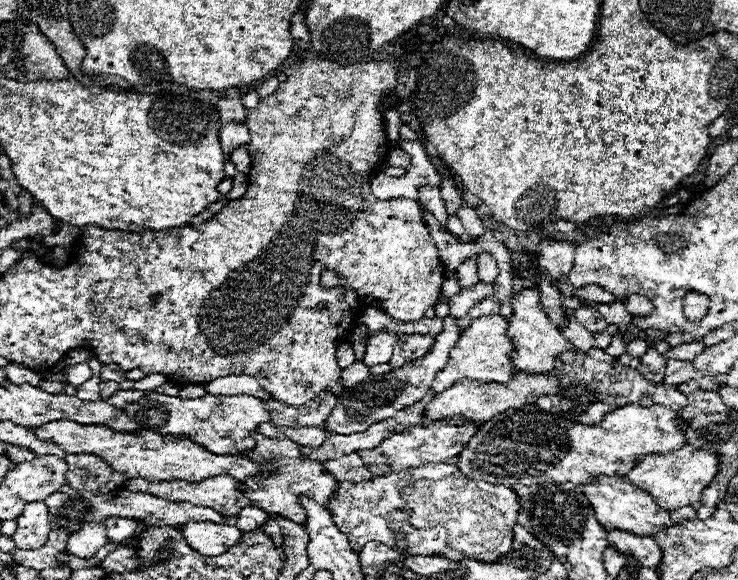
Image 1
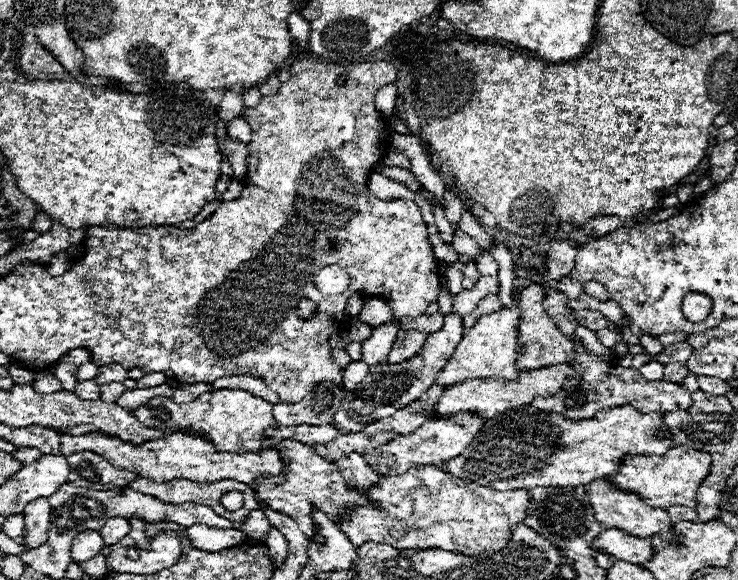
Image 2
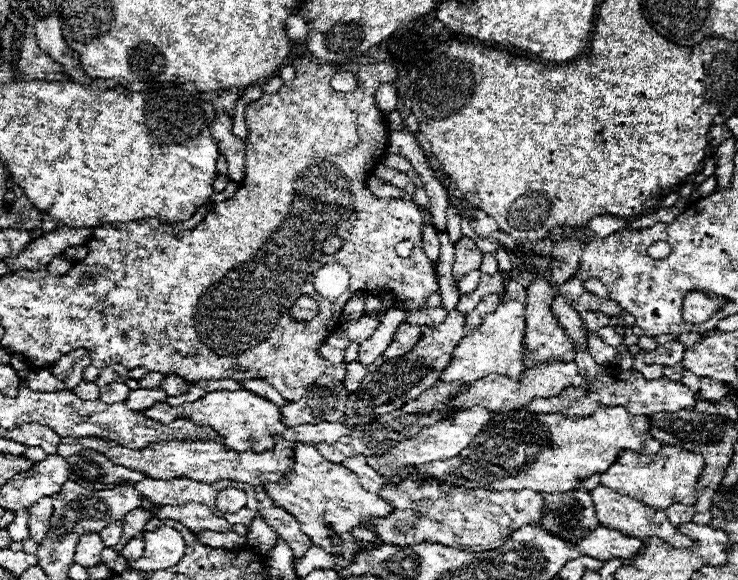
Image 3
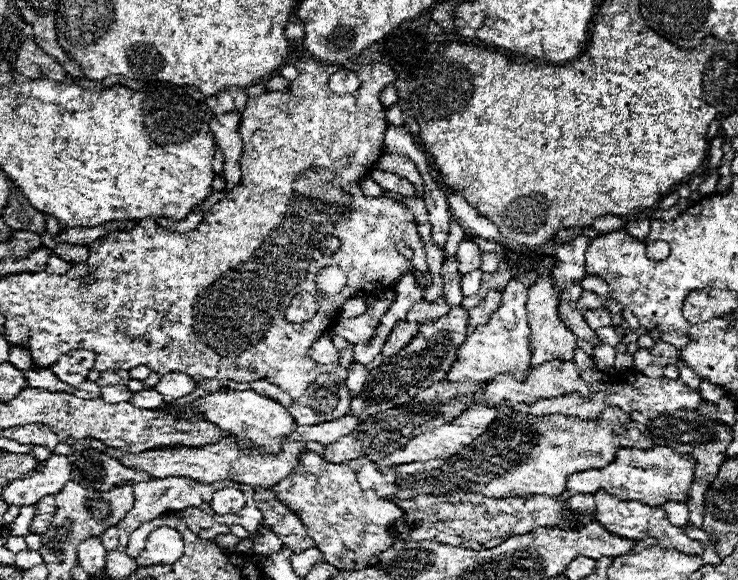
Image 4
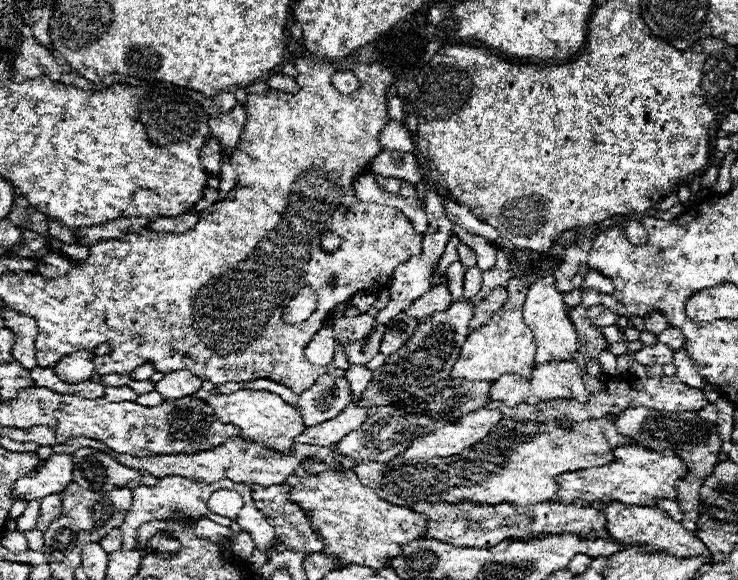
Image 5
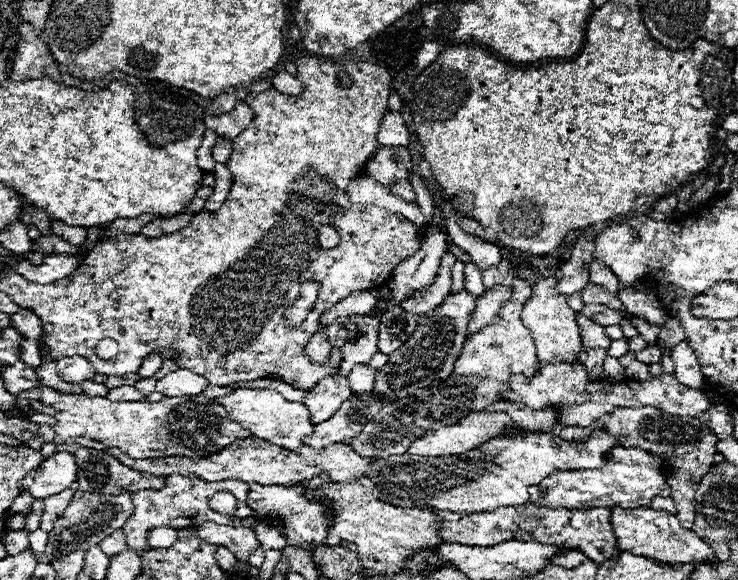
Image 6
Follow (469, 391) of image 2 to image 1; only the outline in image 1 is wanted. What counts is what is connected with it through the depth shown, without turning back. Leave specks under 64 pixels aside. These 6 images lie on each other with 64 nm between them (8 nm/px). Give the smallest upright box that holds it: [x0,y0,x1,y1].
[420,372,558,424]

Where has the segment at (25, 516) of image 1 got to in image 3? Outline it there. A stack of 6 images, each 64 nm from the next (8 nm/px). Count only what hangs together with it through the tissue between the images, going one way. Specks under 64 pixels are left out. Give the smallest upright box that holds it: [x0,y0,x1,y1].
[28,496,52,542]

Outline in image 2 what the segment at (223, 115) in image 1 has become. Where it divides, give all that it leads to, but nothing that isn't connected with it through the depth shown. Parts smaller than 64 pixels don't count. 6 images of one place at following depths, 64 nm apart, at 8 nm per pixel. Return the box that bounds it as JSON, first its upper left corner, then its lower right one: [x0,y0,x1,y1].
[218,92,244,120]

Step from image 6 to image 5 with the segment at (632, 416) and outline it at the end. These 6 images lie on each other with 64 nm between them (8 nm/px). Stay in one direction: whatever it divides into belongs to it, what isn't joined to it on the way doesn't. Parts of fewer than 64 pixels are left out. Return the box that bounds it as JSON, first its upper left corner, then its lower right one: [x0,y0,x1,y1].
[616,408,722,532]

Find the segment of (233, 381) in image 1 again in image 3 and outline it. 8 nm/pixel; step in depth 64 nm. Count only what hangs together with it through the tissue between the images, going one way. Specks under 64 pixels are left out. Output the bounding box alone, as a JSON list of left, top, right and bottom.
[238,378,288,407]

